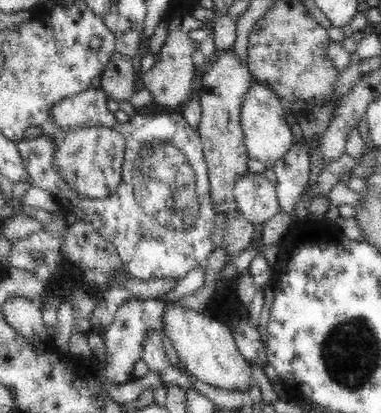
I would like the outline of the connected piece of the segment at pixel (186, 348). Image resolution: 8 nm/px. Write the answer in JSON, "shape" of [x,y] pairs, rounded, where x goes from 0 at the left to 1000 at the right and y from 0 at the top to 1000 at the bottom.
{"shape":[[[465,726],[438,731],[425,763],[423,809],[454,828],[454,840],[496,906],[559,937],[648,952],[667,942],[656,879],[617,838],[606,799],[575,772],[533,763],[507,748],[480,746]]]}

